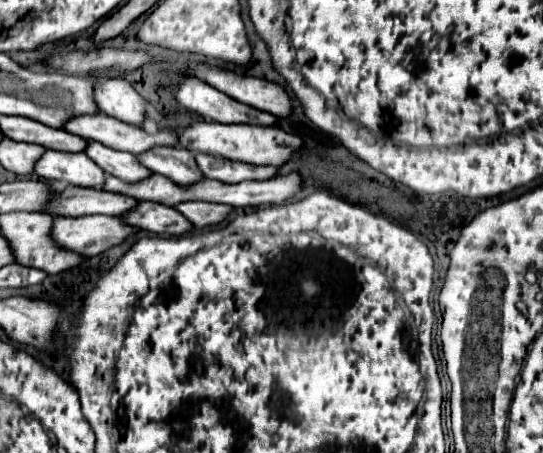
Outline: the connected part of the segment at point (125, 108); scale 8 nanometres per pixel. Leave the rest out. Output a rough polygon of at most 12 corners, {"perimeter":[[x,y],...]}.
{"perimeter":[[104,80],[100,110],[126,124],[146,120],[146,100],[126,80]]}

